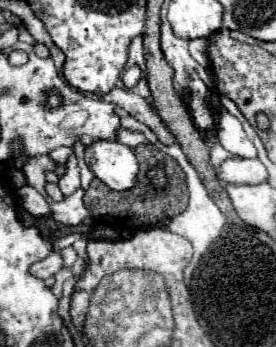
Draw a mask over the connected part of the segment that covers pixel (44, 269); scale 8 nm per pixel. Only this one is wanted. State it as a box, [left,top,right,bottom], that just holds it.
[31,251,63,279]

